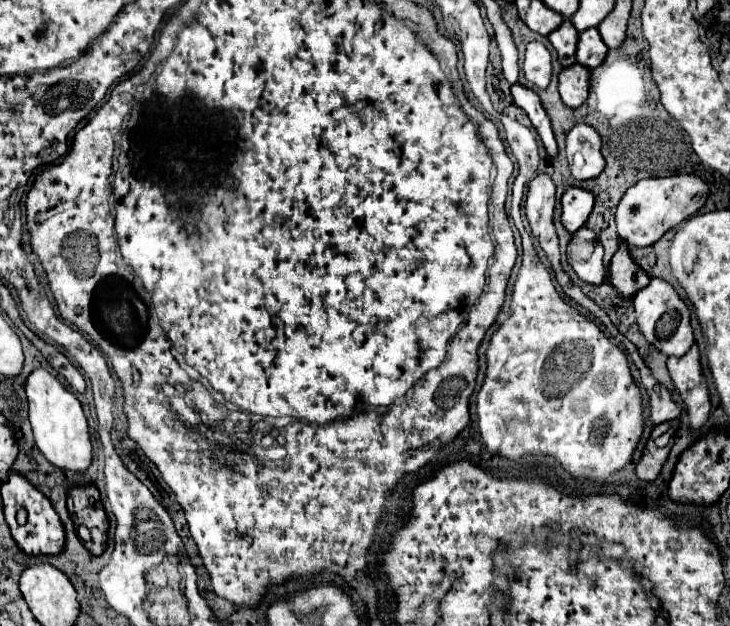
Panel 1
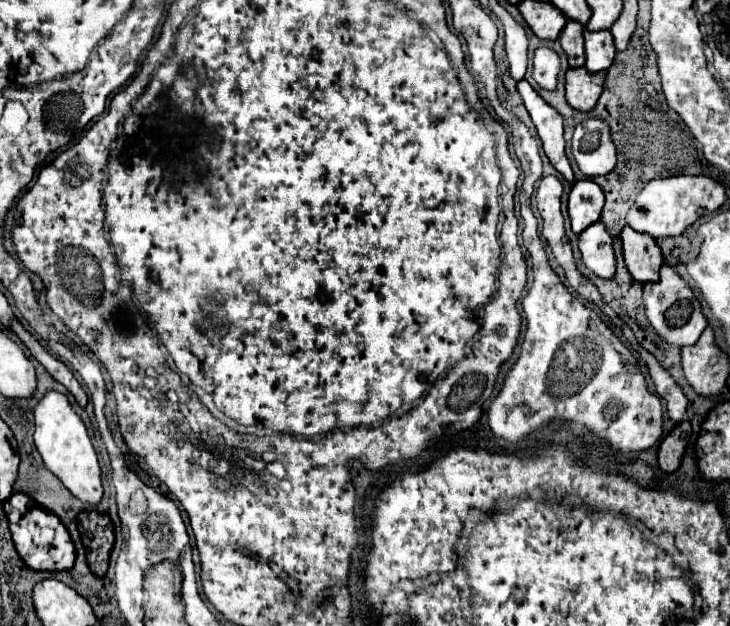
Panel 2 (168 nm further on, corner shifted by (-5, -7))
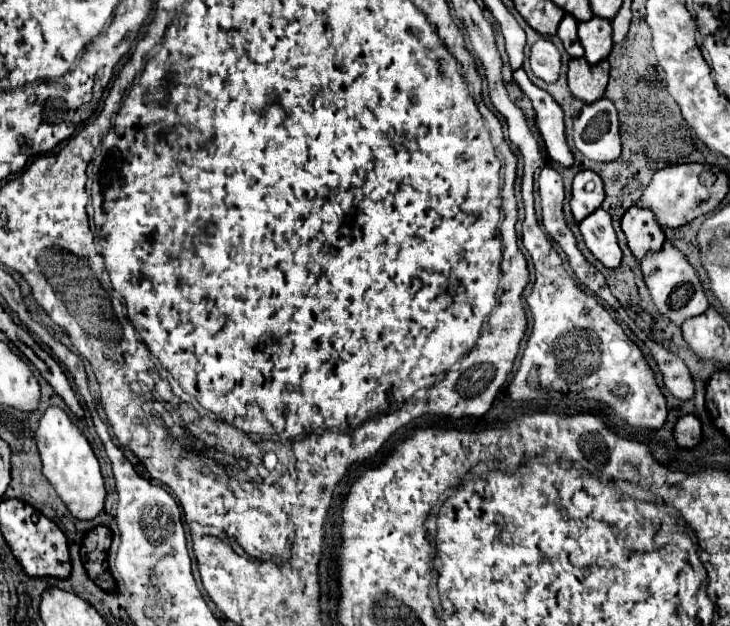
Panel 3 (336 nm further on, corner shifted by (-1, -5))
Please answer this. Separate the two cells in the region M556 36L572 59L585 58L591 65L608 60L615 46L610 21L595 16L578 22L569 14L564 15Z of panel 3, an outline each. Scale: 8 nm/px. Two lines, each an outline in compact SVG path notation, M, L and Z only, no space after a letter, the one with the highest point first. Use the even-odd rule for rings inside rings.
M569 14L564 15L556 36L572 59L584 58L584 49L578 37L578 21L574 17Z
M595 16L589 21L578 22L578 37L584 49L584 58L591 65L608 60L615 46L610 21Z

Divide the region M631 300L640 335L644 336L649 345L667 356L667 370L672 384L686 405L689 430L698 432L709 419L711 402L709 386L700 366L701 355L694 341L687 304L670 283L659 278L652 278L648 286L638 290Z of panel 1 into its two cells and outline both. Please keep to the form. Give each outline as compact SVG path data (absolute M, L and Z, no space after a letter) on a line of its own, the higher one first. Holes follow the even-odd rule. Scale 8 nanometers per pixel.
M652 278L648 286L638 290L631 300L638 330L649 345L667 357L684 356L692 348L695 339L690 324L689 309L670 283Z
M696 343L684 356L667 357L667 370L677 394L686 405L689 430L698 432L707 423L711 402L709 386L701 365L701 355Z

